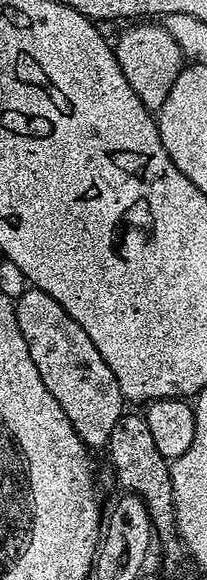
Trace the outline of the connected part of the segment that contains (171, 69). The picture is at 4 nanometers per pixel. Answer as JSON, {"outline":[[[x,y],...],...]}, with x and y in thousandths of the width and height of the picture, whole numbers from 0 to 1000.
{"outline":[[[633,40],[614,52],[580,60],[575,66],[551,66],[546,83],[556,100],[585,116],[585,122],[604,129],[604,136],[623,140],[623,150],[643,153],[662,171],[734,191],[763,191],[797,178],[797,171],[816,160],[836,140],[855,136],[855,129],[894,114],[894,100],[836,64],[768,40]]]}

